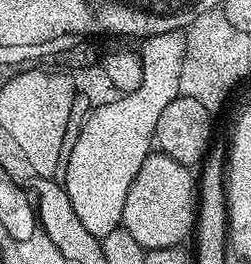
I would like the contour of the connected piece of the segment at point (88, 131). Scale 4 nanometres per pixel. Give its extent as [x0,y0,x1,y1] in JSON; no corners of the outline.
[62,78,172,238]

